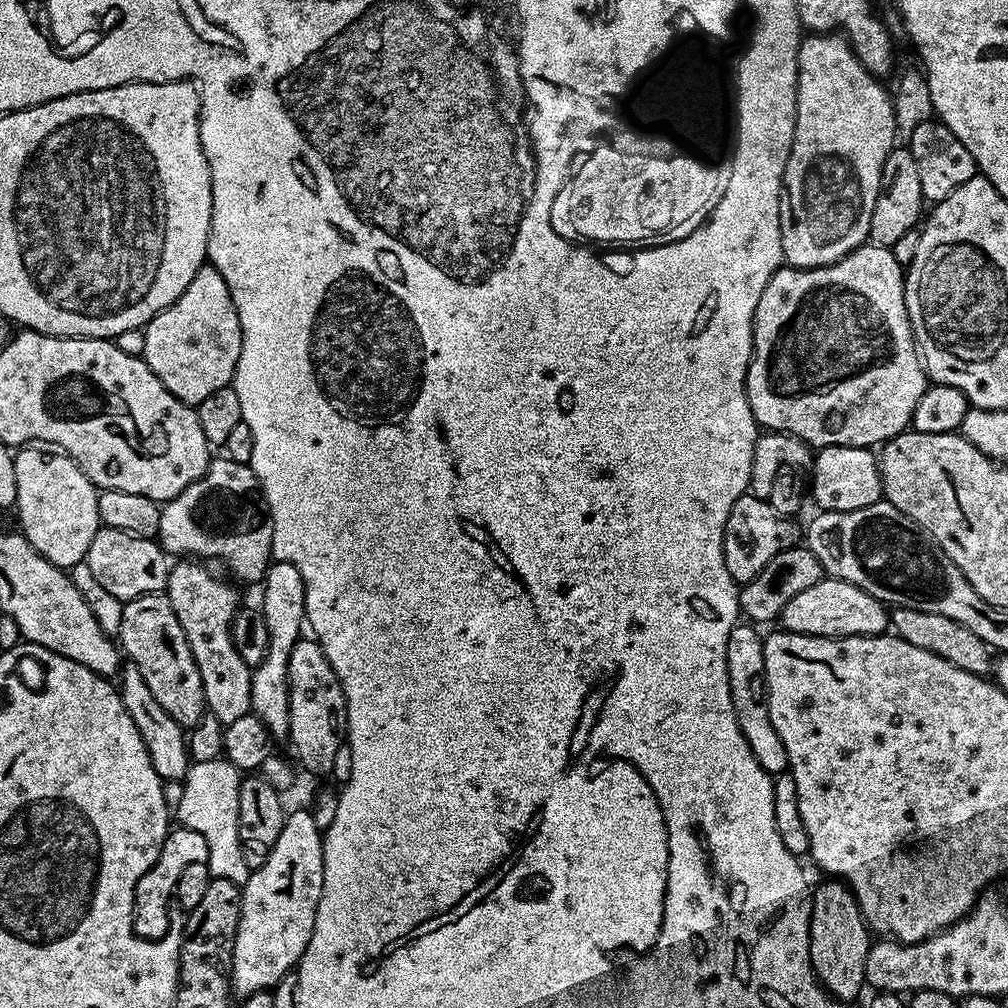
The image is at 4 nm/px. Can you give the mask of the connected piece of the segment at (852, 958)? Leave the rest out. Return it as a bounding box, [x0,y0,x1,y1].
[810,879,870,1002]

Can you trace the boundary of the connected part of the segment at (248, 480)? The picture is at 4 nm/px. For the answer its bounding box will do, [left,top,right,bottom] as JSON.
[158,458,273,585]

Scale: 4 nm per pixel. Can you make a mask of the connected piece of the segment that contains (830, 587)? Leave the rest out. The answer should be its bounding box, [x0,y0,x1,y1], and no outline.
[779,578,890,636]

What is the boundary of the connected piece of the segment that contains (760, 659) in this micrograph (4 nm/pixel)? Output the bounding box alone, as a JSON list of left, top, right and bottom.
[726,622,788,774]

